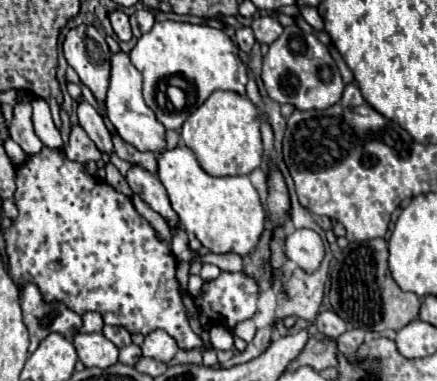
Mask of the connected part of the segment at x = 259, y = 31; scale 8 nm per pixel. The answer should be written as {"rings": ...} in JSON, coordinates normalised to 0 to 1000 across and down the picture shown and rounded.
{"rings":[[[627,42],[581,47],[577,52],[577,79],[581,79],[581,94],[595,115],[622,115],[650,84],[650,73],[641,68],[641,58]]]}

